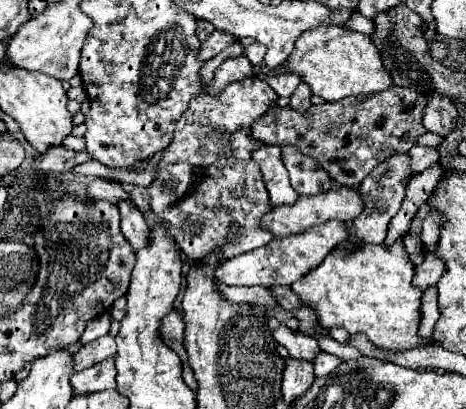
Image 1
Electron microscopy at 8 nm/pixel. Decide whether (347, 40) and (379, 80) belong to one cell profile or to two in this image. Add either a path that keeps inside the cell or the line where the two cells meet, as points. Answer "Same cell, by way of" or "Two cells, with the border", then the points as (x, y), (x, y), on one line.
Same cell, by way of (360, 62)

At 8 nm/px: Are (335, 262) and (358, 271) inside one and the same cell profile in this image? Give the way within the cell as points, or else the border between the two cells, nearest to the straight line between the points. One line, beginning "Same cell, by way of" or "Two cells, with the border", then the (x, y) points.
Same cell, by way of (345, 271)

